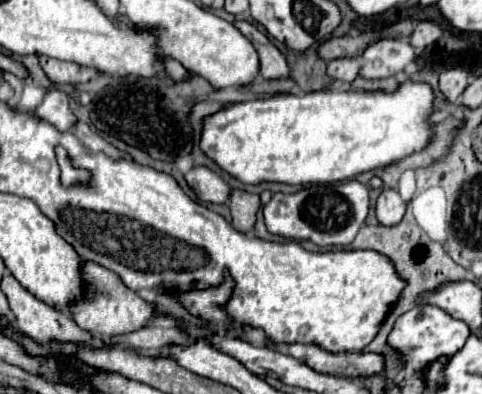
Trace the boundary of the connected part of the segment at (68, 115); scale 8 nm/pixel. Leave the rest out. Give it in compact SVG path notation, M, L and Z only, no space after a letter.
M56 87L44 91L44 101L34 115L52 123L58 131L70 131L78 123L78 117L70 109L70 97Z

